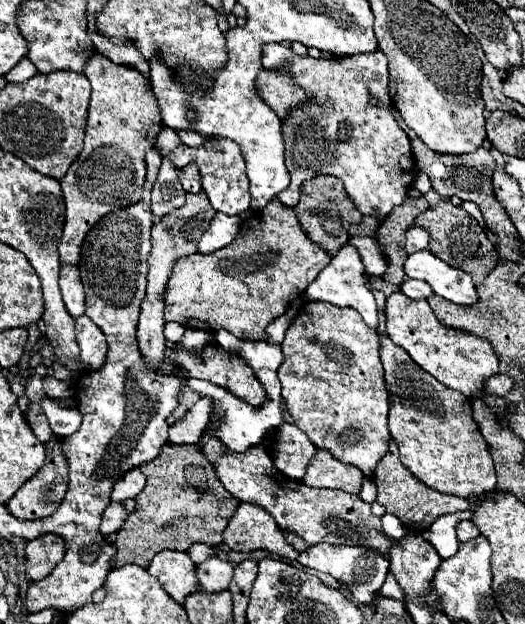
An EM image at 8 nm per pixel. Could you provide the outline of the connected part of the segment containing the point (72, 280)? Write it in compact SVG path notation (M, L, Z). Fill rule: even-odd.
M61 266L61 294L63 302L67 306L67 312L71 318L79 318L85 314L85 292L83 284L79 278L79 268L77 266Z

